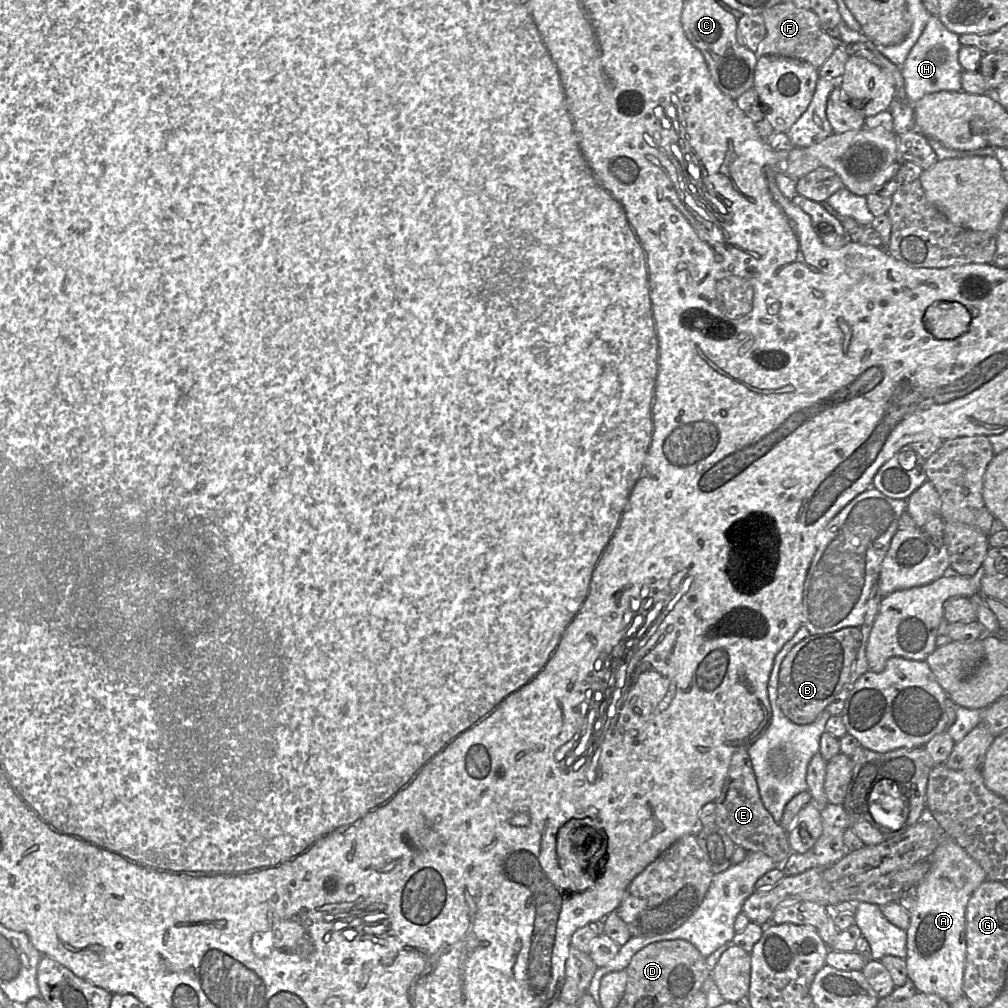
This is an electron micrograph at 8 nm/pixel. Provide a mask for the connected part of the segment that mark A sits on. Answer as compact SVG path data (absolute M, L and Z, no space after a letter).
M948 836L928 857L930 869L917 884L917 902L910 913L907 929L907 955L905 958L908 978L918 992L936 994L948 1004L964 994L963 975L966 961L966 919L967 903L973 892L987 879L981 865L959 844Z

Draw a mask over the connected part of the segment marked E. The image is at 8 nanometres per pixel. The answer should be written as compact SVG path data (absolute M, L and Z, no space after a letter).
M742 747L733 754L721 793L714 803L715 823L726 832L735 845L744 848L747 852L764 853L777 866L781 866L786 861L792 852L788 832L773 819L762 803L747 748Z

